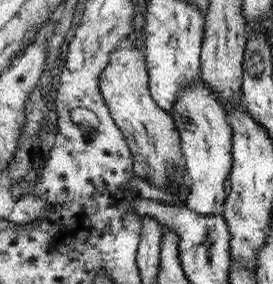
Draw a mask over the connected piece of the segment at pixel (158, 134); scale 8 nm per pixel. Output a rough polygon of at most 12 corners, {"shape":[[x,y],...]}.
{"shape":[[119,44],[101,90],[134,174],[162,191],[185,169],[176,121],[153,98],[137,45]]}

